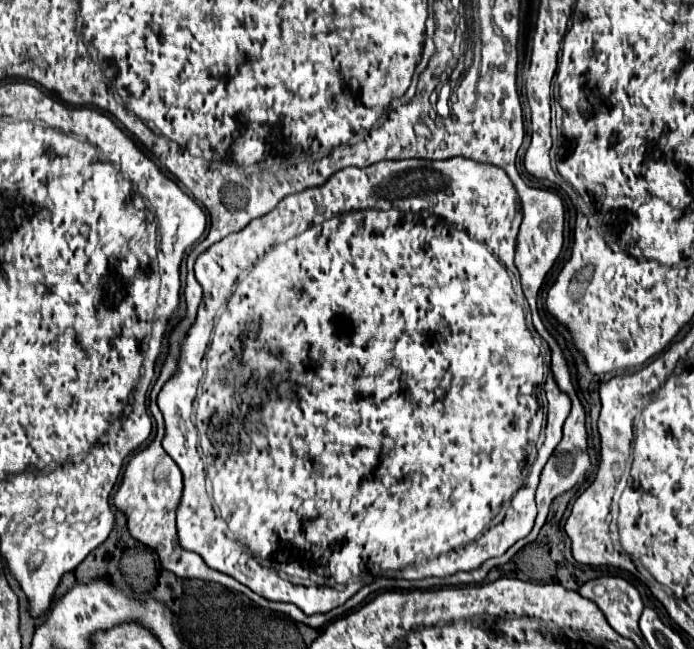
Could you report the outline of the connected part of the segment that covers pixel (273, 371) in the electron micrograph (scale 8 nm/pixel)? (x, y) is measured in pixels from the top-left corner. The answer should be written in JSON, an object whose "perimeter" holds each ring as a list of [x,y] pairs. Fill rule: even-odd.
{"perimeter":[[[453,157],[453,159],[445,159],[445,161],[423,161],[423,159],[381,161],[381,163],[369,165],[365,169],[357,169],[357,167],[341,169],[321,187],[311,187],[311,189],[305,189],[301,193],[286,196],[273,211],[263,217],[253,219],[249,223],[249,227],[221,239],[221,243],[215,243],[213,247],[203,251],[197,257],[197,263],[195,263],[197,265],[197,275],[195,277],[203,287],[203,299],[197,312],[197,321],[189,329],[189,335],[183,341],[179,373],[173,379],[169,379],[169,383],[165,383],[165,387],[161,389],[159,399],[157,399],[157,405],[159,405],[159,409],[161,409],[163,417],[165,417],[165,427],[167,427],[167,433],[165,433],[165,439],[163,439],[163,449],[181,467],[181,473],[183,473],[183,495],[181,495],[181,501],[177,505],[179,545],[185,551],[193,551],[193,553],[201,555],[203,561],[211,569],[215,569],[219,573],[225,573],[225,575],[231,575],[233,579],[247,585],[251,591],[265,597],[267,601],[287,601],[287,603],[297,605],[305,615],[313,615],[313,613],[327,613],[327,611],[343,605],[353,593],[359,591],[359,587],[363,587],[363,581],[371,583],[371,577],[381,575],[381,571],[383,573],[395,571],[392,573],[394,578],[406,580],[447,577],[447,575],[453,575],[457,571],[473,571],[483,561],[503,555],[511,545],[515,545],[519,539],[527,537],[531,533],[535,517],[537,517],[535,491],[537,491],[539,475],[541,475],[541,469],[543,469],[545,461],[549,459],[549,455],[553,453],[553,449],[561,441],[561,427],[563,427],[563,421],[565,421],[565,417],[567,417],[567,413],[571,409],[571,401],[569,401],[569,395],[563,393],[553,379],[549,366],[551,351],[548,344],[536,332],[531,323],[529,326],[525,323],[525,312],[531,311],[522,292],[519,271],[517,271],[513,261],[505,261],[505,259],[513,259],[513,255],[515,255],[515,241],[517,241],[521,221],[523,221],[523,213],[521,213],[519,195],[517,195],[513,183],[511,183],[511,179],[507,177],[507,173],[501,167],[485,165],[485,163],[473,163],[471,159],[461,159],[461,157]],[[279,571],[287,573],[289,577],[309,579],[311,585],[299,585],[299,583],[293,583],[289,579],[283,579],[279,575]]]}

